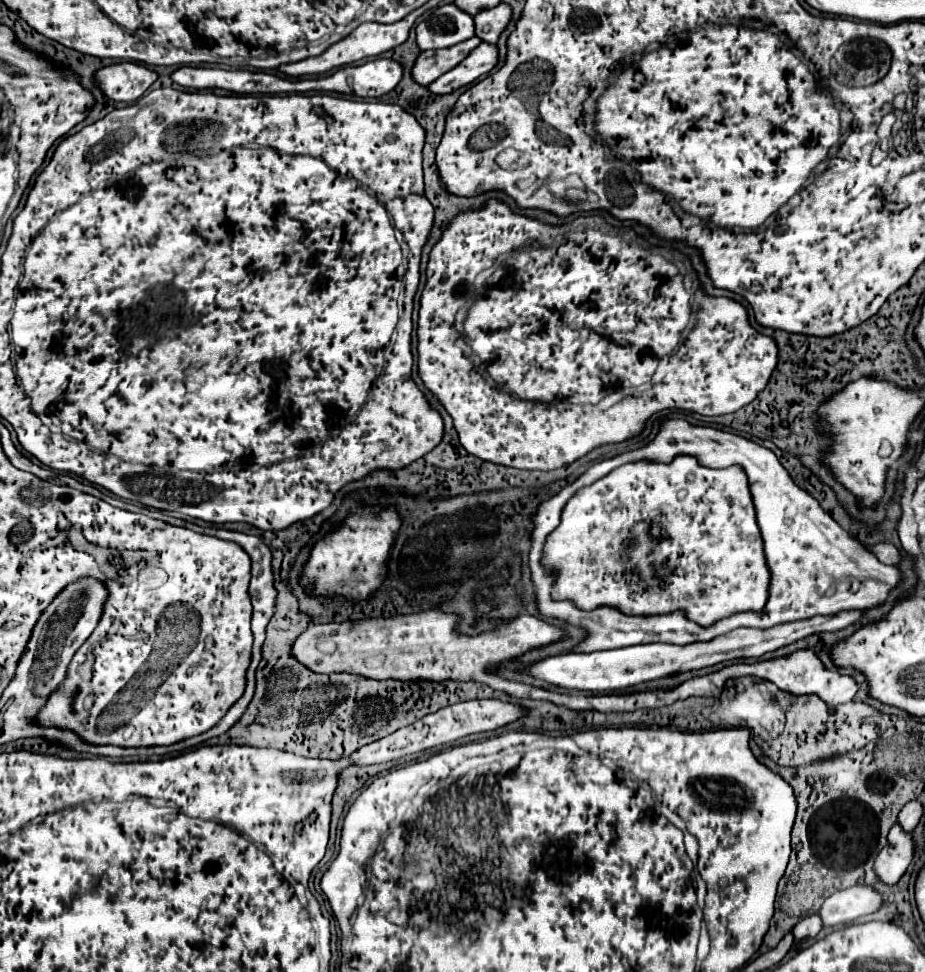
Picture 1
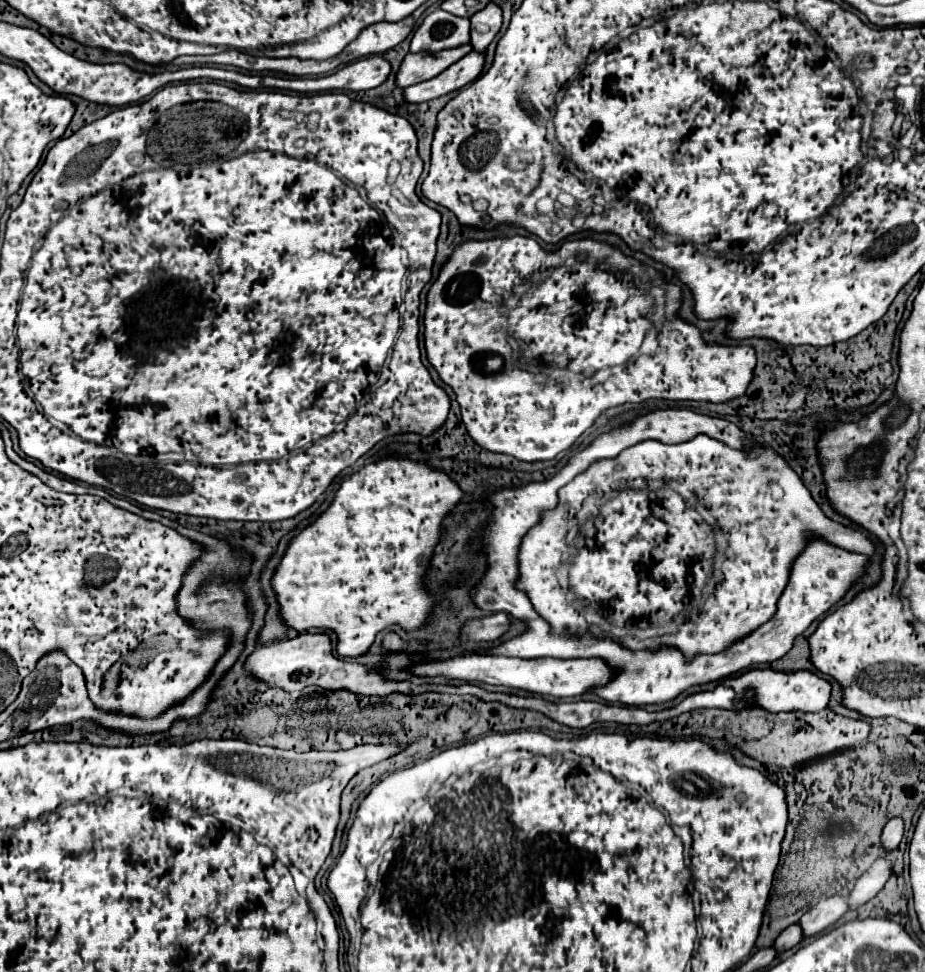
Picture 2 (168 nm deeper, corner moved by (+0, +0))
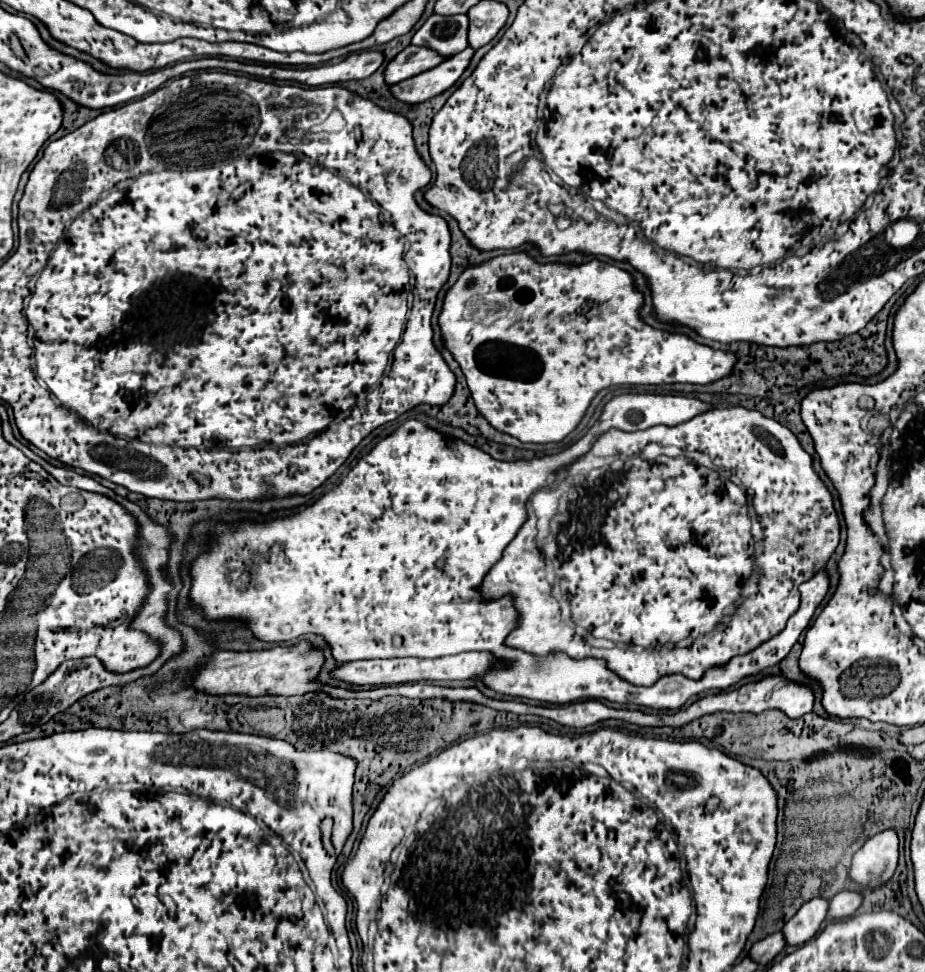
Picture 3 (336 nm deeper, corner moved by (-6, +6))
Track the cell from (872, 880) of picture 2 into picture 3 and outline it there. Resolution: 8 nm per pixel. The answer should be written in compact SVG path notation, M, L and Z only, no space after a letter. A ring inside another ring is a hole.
M842 891L836 893L830 901L828 901L828 917L832 919L844 919L850 917L862 903L862 895L856 891Z

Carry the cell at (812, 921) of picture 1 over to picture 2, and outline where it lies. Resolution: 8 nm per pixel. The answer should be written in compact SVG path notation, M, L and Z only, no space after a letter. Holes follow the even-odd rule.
M794 923L794 925L790 925L788 929L784 929L784 931L778 935L774 947L782 953L782 951L792 949L792 947L796 947L798 943L802 943L802 939L804 939L804 931L802 931L802 927L800 927L798 923Z

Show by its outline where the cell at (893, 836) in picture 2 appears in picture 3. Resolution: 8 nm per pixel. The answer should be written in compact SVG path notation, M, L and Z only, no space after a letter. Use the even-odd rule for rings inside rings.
M892 829L870 837L854 855L848 877L862 885L876 889L890 881L898 865L898 835Z

